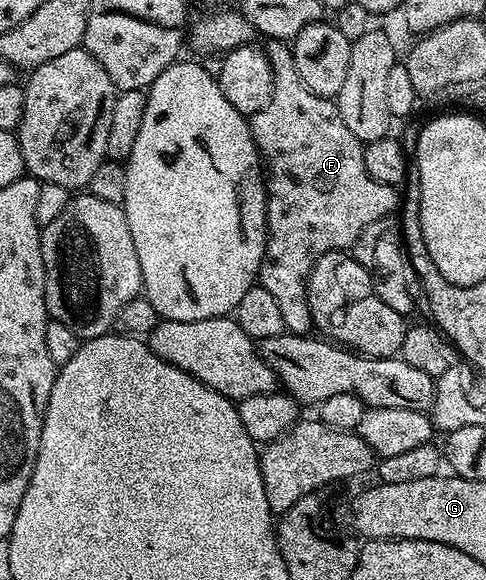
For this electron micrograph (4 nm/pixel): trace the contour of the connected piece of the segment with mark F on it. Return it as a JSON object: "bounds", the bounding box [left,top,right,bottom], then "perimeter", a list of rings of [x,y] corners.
{"bounds":[250,41,402,335],"perimeter":[[[272,41],[269,46],[266,52],[272,59],[274,91],[270,95],[270,103],[250,117],[252,138],[266,166],[268,194],[268,245],[264,249],[258,283],[274,295],[282,311],[285,330],[304,335],[313,328],[307,280],[314,263],[318,263],[318,259],[327,253],[347,250],[358,235],[374,223],[374,219],[393,216],[402,197],[397,186],[383,185],[370,179],[364,162],[365,142],[359,141],[354,131],[342,123],[335,100],[314,95],[300,82],[291,48],[283,41]]]}

